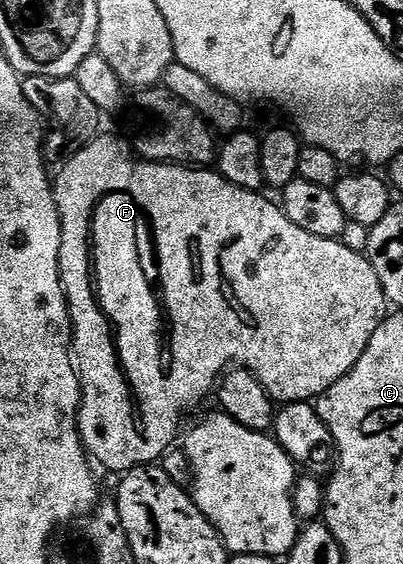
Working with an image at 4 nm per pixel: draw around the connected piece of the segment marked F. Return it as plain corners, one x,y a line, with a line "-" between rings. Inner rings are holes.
101,136
60,167
58,174
61,175
55,178
53,186
53,198
61,217
61,287
69,302
69,319
73,321
71,353
81,380
77,428
86,451
107,469
120,472
156,463
174,445
173,437
181,426
185,410
199,405
209,393
212,395
219,379
232,366
252,373
274,403
309,402
320,398
355,368
359,356
363,356
367,344
371,344
375,328
383,324
387,313
385,289
379,284
379,276
375,276
375,268
365,254
351,252
351,248
336,238
303,232
303,228
287,220
285,211
276,201
268,202
264,193
239,188
212,169
136,161
125,158
115,143

